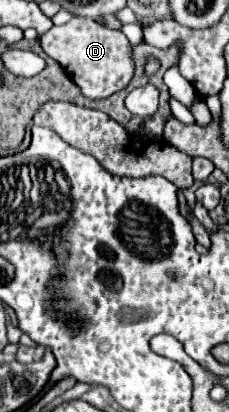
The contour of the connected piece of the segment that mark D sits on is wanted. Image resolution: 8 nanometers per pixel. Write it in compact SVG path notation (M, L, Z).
M72 18L62 26L52 26L40 36L40 46L66 70L70 80L82 90L86 98L108 98L114 92L126 88L134 78L134 58L128 38L118 30L100 26L94 20Z

